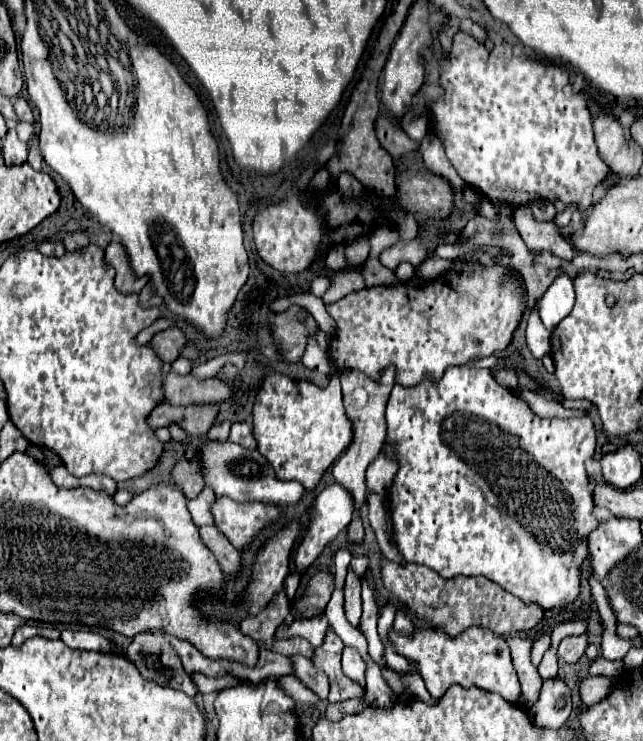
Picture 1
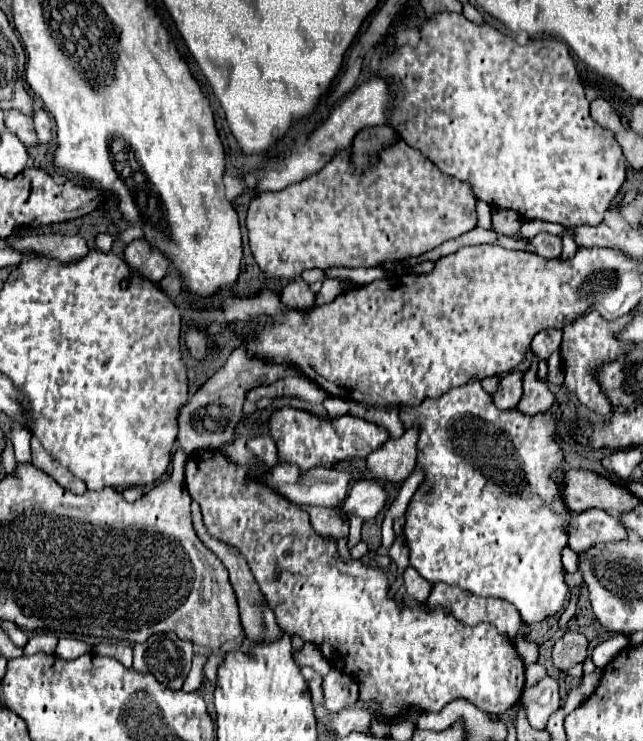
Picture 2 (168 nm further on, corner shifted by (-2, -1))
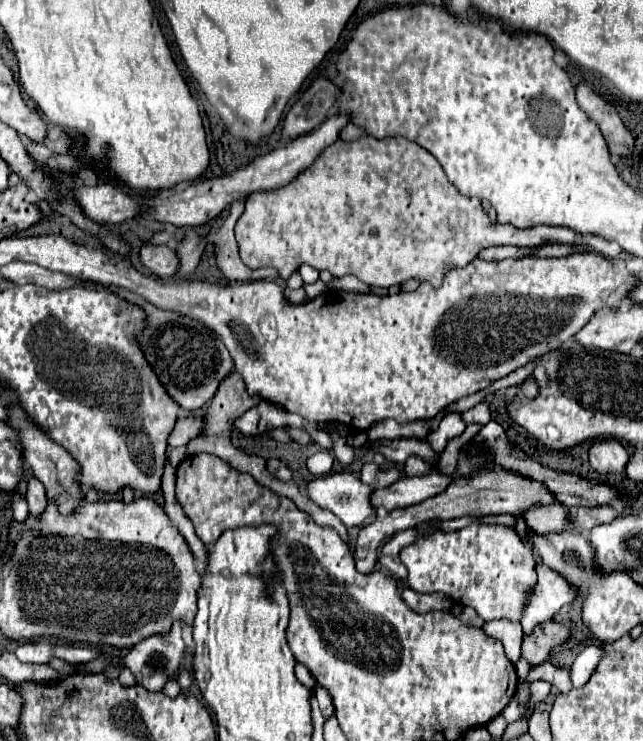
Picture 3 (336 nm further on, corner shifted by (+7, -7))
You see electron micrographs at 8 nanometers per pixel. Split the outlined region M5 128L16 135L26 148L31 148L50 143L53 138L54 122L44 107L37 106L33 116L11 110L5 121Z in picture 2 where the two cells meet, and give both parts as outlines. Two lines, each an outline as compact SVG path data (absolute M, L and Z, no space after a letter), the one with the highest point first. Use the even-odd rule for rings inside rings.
M37 106L35 108L35 113L33 114L33 120L35 125L35 132L41 144L49 144L52 140L52 130L54 129L54 122L49 116L49 113L45 111L42 106Z
M11 110L8 119L5 121L5 128L16 135L26 148L41 144L35 132L33 116L27 116L20 113L20 111Z

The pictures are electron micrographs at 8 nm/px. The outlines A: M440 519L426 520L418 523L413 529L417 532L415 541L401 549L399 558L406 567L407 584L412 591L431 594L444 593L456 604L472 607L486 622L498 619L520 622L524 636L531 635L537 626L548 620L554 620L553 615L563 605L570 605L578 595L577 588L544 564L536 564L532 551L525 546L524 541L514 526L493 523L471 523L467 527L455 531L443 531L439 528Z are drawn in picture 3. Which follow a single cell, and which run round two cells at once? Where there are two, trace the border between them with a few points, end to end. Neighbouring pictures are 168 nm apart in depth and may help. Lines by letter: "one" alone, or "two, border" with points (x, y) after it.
A: two, border (536, 564), (536, 583), (528, 596), (527, 605), (523, 609), (520, 621)

